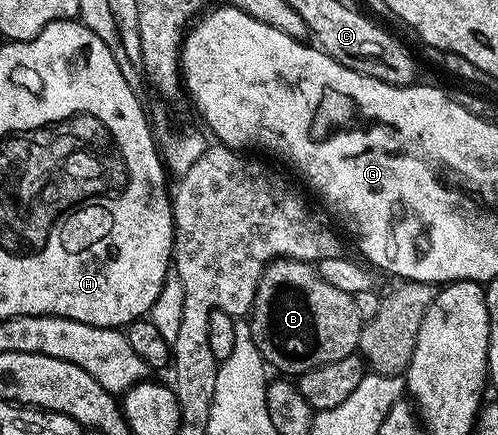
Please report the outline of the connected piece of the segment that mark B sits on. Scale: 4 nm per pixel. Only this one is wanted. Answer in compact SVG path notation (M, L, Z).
M279 257L266 265L255 291L253 307L247 314L247 331L252 335L255 347L259 347L261 358L266 366L273 368L274 365L281 375L300 375L356 354L362 324L359 311L355 311L353 294L339 291L339 287L327 283L327 279L319 276L310 262L296 261L290 257Z

